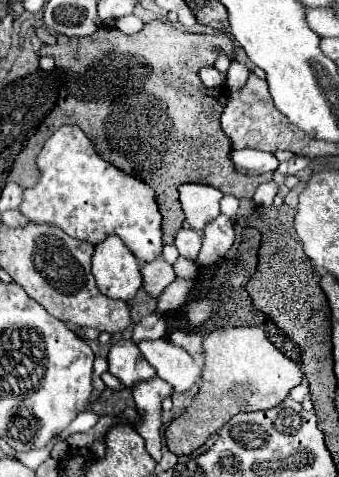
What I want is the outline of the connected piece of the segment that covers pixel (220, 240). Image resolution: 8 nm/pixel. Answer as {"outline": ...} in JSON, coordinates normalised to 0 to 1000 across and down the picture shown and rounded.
{"outline":[[[649,449],[643,457],[631,457],[602,478],[602,512],[596,512],[590,553],[584,558],[637,553],[649,541],[661,541],[661,532],[673,528],[684,507],[690,507],[684,461],[673,453],[661,453],[661,449]]]}

